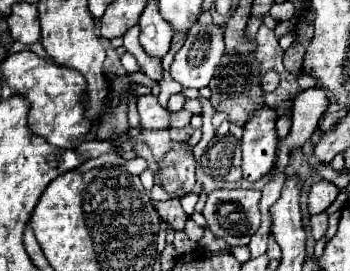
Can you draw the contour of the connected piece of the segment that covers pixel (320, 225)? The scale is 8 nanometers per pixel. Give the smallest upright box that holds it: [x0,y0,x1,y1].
[310,212,328,240]

